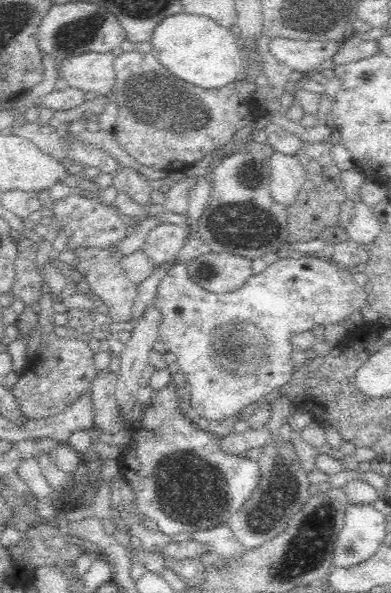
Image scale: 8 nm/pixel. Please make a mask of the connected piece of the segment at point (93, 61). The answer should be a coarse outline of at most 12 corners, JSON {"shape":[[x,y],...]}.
{"shape":[[86,52],[61,62],[69,87],[107,96],[113,53]]}

